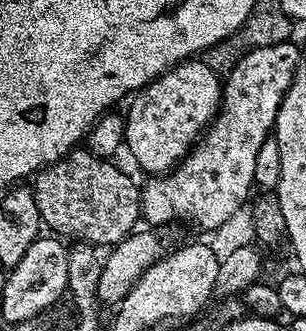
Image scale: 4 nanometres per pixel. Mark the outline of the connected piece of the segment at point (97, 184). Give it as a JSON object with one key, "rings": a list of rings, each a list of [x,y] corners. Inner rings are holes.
{"rings":[[[85,147],[74,148],[58,162],[38,171],[31,190],[41,222],[47,229],[53,229],[52,232],[62,238],[69,237],[68,240],[94,247],[112,247],[124,240],[138,226],[142,216],[138,183],[114,162],[91,154]]]}

